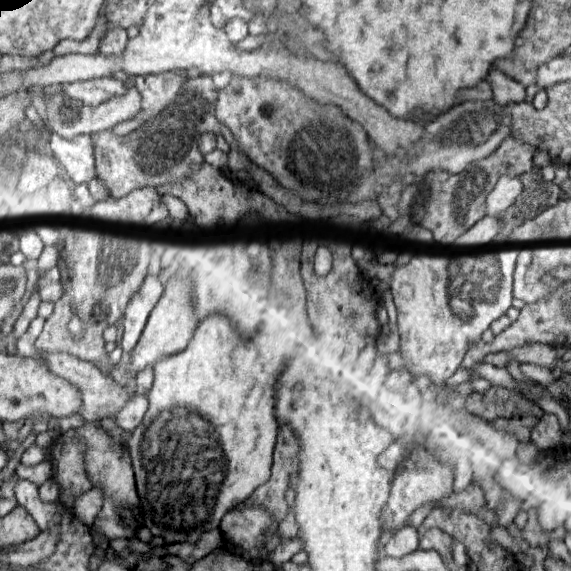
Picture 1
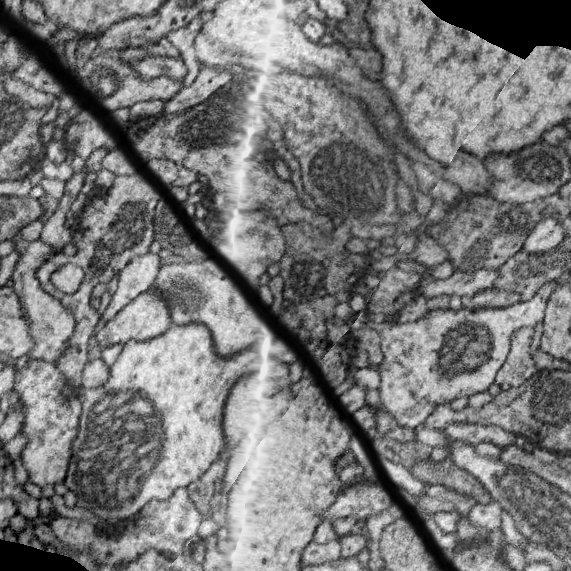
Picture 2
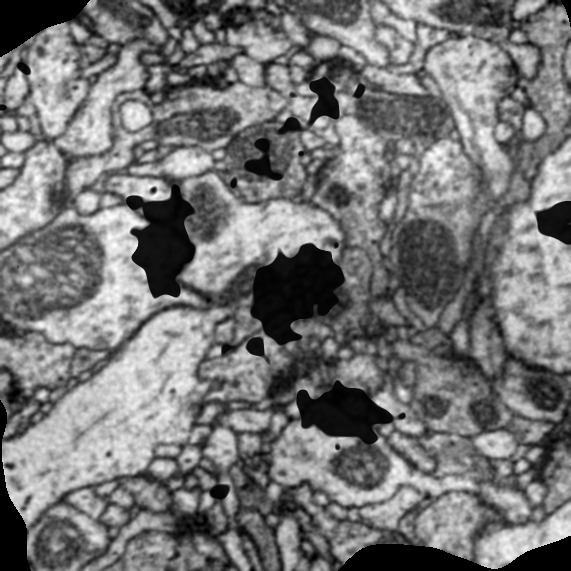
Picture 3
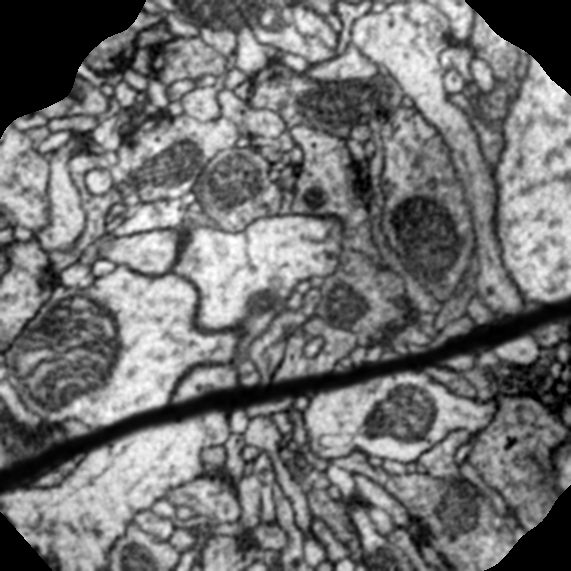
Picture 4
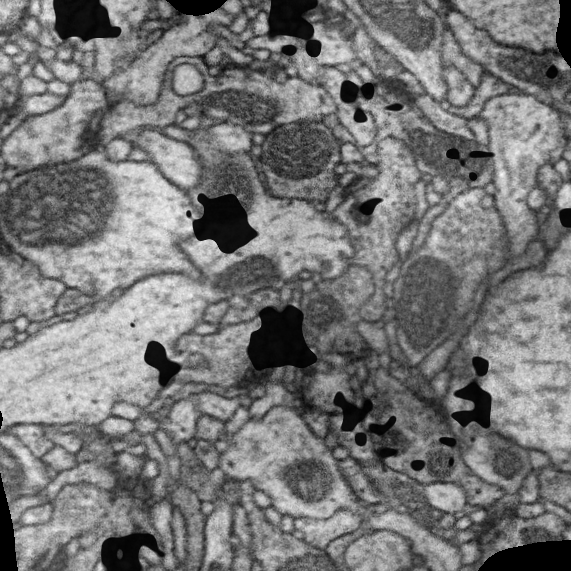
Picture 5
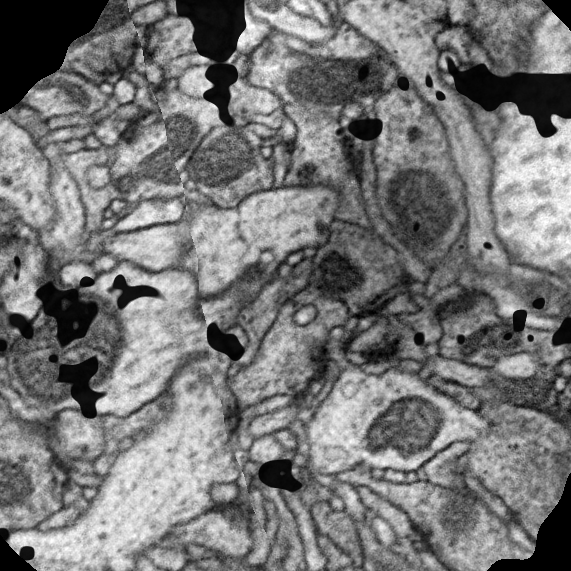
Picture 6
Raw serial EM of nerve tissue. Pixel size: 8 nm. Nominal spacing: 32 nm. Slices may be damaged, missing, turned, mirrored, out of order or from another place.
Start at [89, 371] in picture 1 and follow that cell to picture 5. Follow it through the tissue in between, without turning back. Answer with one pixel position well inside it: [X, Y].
[139, 77]

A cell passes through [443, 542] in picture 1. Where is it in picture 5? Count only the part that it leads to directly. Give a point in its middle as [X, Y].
[61, 460]

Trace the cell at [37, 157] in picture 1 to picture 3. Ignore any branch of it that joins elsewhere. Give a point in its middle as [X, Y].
[297, 34]

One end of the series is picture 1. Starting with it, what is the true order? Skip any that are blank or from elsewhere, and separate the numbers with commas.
1, 6, 4, 2, 3, 5

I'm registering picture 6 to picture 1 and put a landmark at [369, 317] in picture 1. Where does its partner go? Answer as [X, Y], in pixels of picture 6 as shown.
[304, 379]

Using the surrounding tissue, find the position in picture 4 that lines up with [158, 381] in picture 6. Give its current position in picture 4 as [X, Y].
[163, 395]

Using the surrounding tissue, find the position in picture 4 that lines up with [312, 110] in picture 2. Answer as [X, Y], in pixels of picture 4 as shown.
[418, 158]

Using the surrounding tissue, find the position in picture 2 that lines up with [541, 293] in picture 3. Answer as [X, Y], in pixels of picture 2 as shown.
[455, 116]

